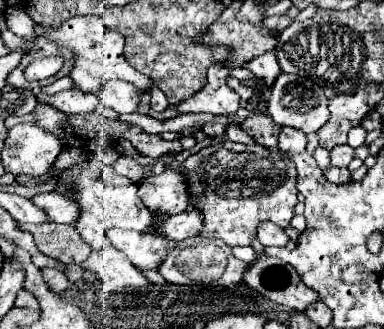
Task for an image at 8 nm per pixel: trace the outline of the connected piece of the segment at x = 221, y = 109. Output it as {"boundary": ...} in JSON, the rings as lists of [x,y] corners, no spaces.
{"boundary":[[[210,67],[206,85],[190,95],[188,99],[170,105],[178,113],[212,113],[212,115],[234,115],[240,107],[240,97],[226,85],[226,77],[230,69],[224,67]]]}

